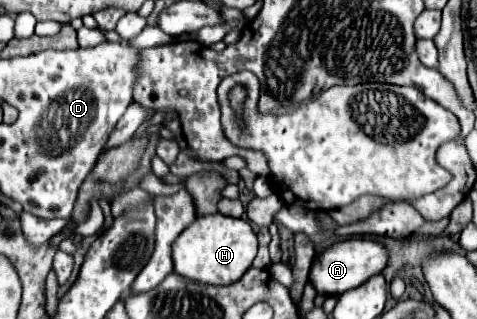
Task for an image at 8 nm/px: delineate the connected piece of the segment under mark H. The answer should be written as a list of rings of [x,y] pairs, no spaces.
[[[220,213],[198,217],[190,227],[180,233],[180,237],[172,245],[174,271],[202,285],[232,285],[240,281],[242,275],[252,267],[256,253],[258,239],[250,223]]]

